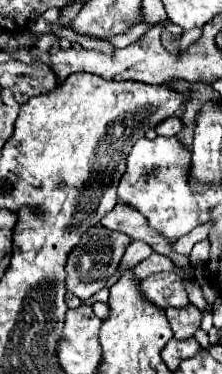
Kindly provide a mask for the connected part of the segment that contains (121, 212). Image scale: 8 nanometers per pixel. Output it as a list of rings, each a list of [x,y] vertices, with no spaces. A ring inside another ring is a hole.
[[[117,203],[111,213],[107,213],[101,219],[101,225],[107,229],[115,229],[121,231],[125,235],[129,235],[131,239],[141,239],[145,243],[149,243],[157,253],[163,253],[167,257],[171,257],[171,261],[179,267],[187,267],[189,265],[189,257],[185,255],[175,255],[171,251],[171,243],[167,243],[165,239],[159,239],[159,235],[155,235],[155,231],[151,231],[147,227],[147,219],[143,219],[143,215],[139,215],[139,211],[127,207],[125,203]]]

